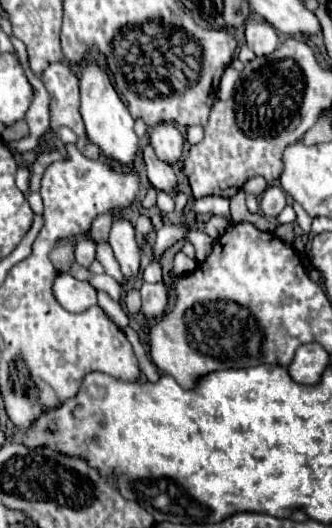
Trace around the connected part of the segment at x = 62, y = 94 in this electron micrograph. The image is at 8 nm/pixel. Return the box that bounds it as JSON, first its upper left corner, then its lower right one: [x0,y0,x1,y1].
[42,63,100,159]

